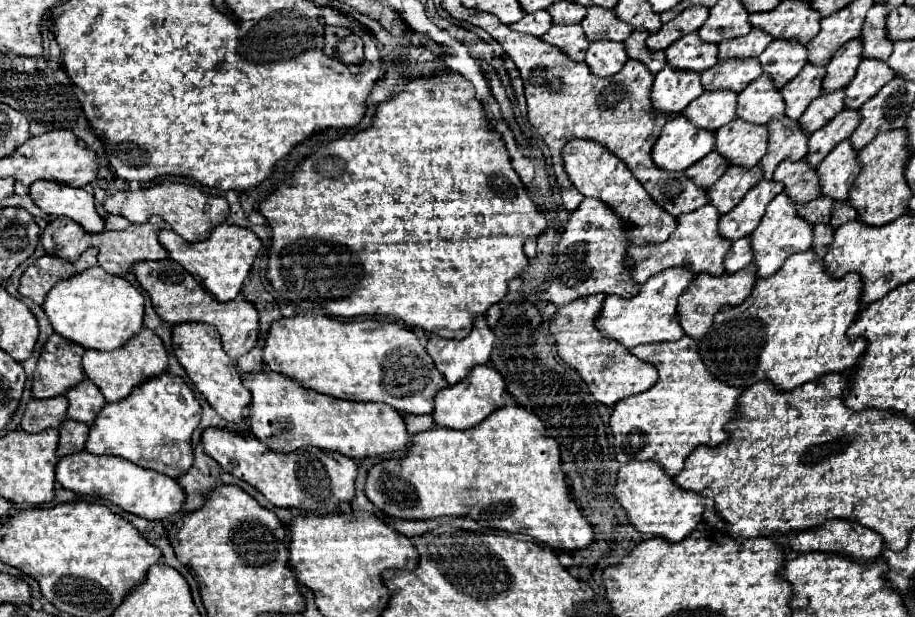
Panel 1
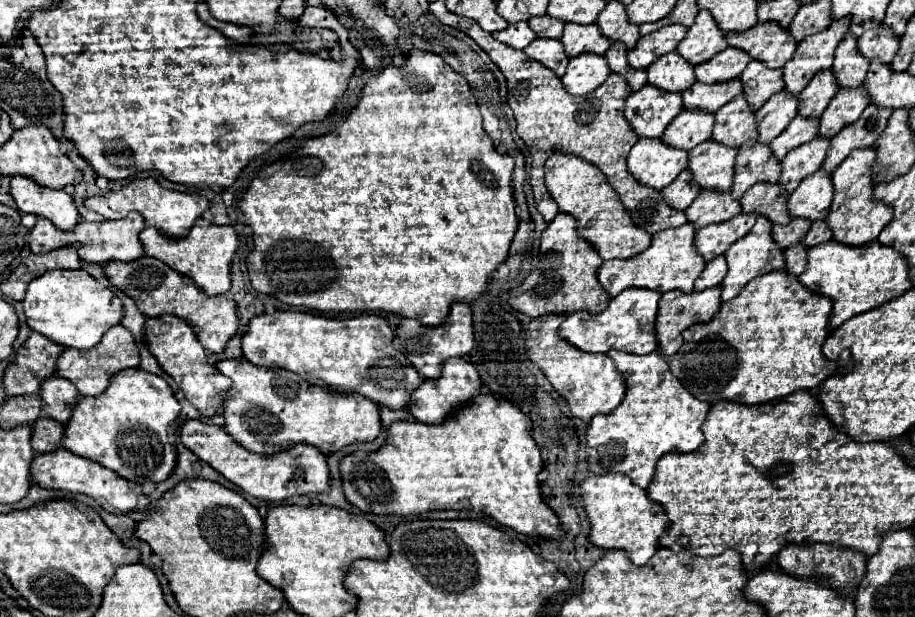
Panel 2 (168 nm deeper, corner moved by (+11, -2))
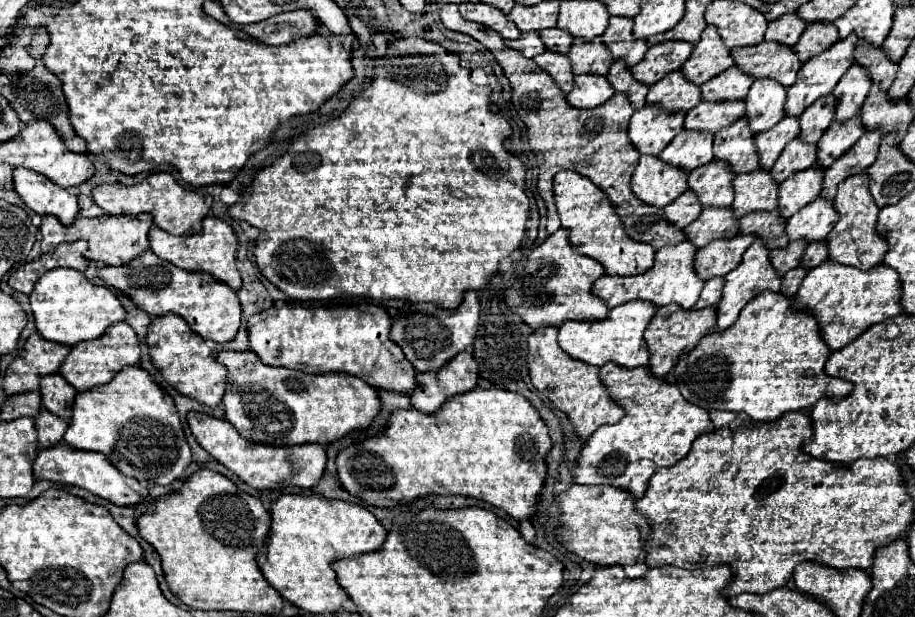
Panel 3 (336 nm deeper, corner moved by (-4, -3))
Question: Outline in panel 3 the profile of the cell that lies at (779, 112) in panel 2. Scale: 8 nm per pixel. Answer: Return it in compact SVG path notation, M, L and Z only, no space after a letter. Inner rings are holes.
M785 115L775 127L755 137L763 169L771 169L785 145L799 135L799 117Z

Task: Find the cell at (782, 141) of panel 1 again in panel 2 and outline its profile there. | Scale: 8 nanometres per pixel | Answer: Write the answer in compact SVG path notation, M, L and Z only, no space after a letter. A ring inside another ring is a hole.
M754 144L752 148L738 150L732 182L732 198L740 200L742 194L756 182L776 184L780 178L780 162L772 156L772 150L766 144Z

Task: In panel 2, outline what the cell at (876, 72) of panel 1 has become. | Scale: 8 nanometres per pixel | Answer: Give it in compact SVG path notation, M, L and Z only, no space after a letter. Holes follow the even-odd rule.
M858 86L858 90L836 92L836 96L830 100L828 108L820 116L818 136L834 138L842 128L856 122L866 106L868 106L868 94L864 92L864 86Z

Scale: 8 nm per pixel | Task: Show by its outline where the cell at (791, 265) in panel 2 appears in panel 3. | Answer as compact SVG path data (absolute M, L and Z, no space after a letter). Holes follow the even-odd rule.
M803 265L787 271L785 281L783 281L783 287L781 287L781 293L787 295L787 297L795 297L795 293L797 293L797 289L801 287L801 281L803 281L805 275L807 275L807 269L805 269Z

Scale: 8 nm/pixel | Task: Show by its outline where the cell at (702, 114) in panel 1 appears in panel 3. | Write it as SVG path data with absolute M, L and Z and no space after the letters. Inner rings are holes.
M683 129L663 149L663 153L659 153L659 157L665 163L675 163L675 167L693 171L695 167L701 167L713 159L713 137L715 135L705 131Z

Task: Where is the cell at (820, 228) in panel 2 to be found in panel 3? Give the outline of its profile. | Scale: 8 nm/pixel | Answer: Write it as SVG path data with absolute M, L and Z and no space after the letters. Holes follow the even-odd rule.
M813 241L807 247L801 265L805 265L807 269L813 269L813 267L817 267L817 263L823 263L827 257L829 257L829 245L827 245L827 241Z

